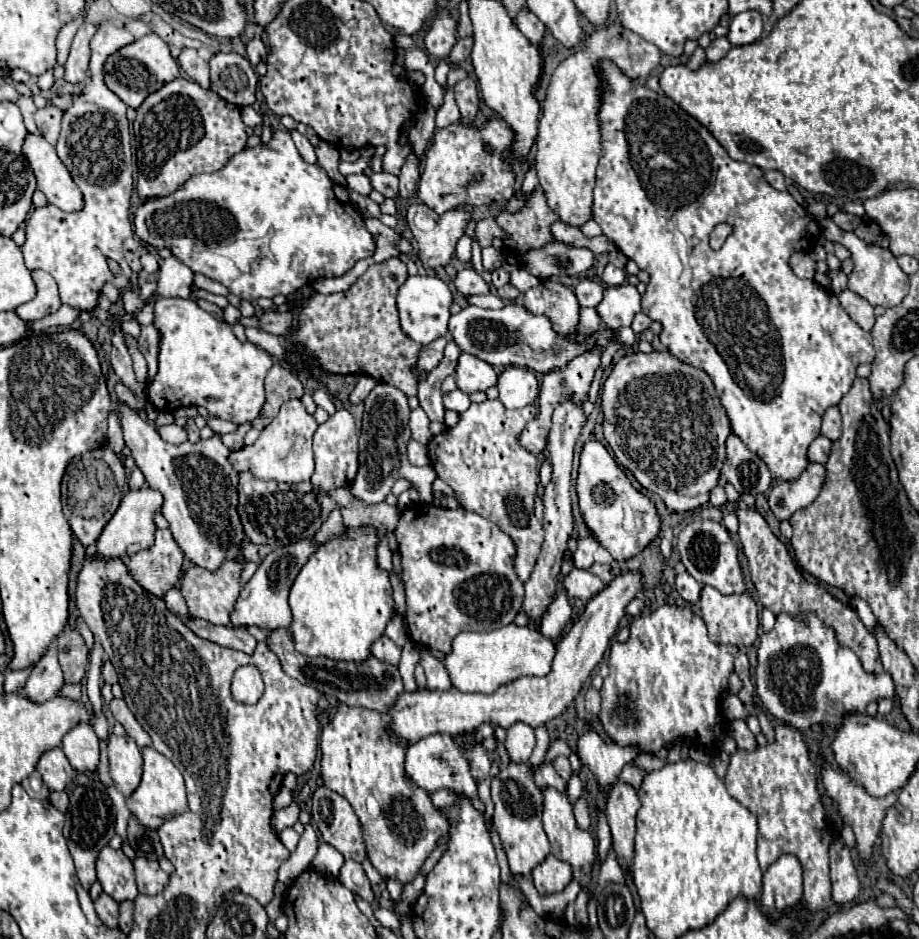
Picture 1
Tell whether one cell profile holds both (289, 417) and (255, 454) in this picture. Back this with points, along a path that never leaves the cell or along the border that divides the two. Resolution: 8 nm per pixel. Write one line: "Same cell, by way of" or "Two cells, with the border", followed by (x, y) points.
Same cell, by way of (289, 426), (279, 433), (259, 459)

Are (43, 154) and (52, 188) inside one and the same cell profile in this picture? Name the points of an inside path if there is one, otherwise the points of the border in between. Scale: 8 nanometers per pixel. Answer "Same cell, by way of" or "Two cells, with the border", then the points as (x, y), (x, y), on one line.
Same cell, by way of (48, 172)

